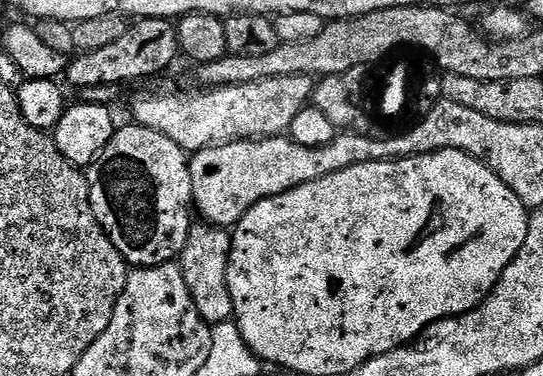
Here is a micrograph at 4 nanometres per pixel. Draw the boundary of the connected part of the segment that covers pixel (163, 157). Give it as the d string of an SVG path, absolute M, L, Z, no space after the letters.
M121 126L87 168L92 212L133 268L179 260L194 226L189 152L149 127Z

